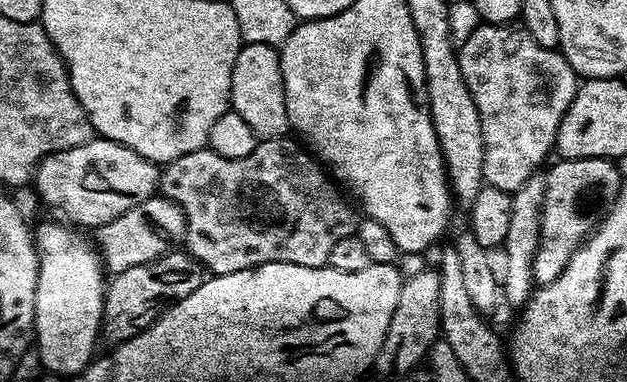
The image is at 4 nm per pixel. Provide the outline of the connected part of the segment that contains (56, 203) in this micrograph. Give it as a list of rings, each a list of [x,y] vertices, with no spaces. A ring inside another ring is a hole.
[[[92,137],[84,145],[76,145],[72,149],[64,149],[47,155],[34,172],[33,187],[35,193],[38,194],[39,201],[44,206],[51,207],[58,214],[55,216],[61,217],[67,224],[78,229],[87,229],[86,227],[97,229],[108,221],[116,221],[120,213],[128,213],[128,209],[151,198],[160,187],[160,167],[159,164],[140,157],[140,153],[116,141]]]

